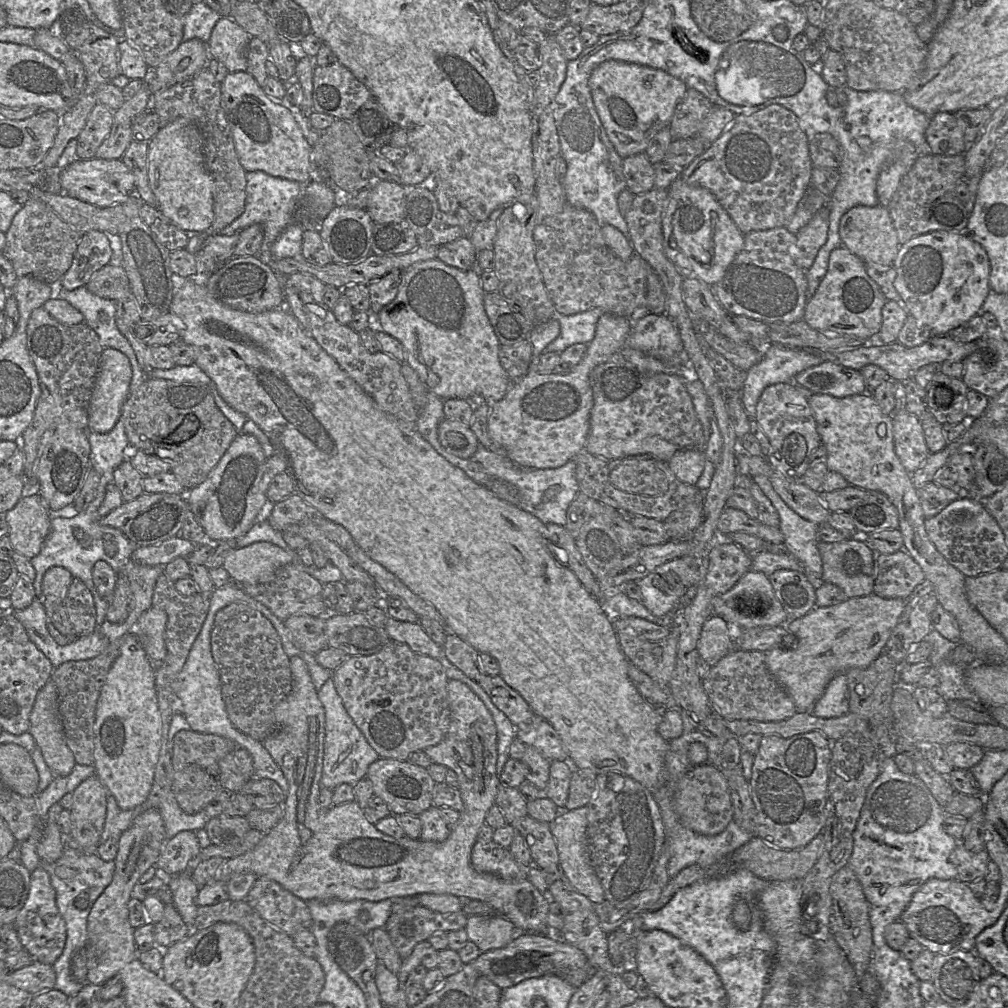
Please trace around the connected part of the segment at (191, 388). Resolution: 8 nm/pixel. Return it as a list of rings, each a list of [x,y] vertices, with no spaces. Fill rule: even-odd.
[[[146,377],[139,388],[129,394],[122,406],[120,418],[124,423],[131,450],[143,450],[147,454],[153,454],[152,451],[159,444],[171,443],[172,440],[172,445],[161,446],[161,449],[168,449],[167,462],[171,465],[171,472],[186,490],[206,479],[239,434],[215,403],[211,386],[201,382],[176,382]],[[188,414],[195,415],[200,425],[190,438],[179,441],[179,434],[182,432],[173,436],[172,434],[178,430]]]

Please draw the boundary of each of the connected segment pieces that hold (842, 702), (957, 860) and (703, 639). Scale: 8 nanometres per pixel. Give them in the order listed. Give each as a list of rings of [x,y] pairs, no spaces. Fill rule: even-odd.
[[[845,674],[833,678],[814,704],[811,714],[820,718],[835,718],[849,712],[849,690]]]
[[[959,843],[950,855],[950,862],[958,870],[957,879],[964,883],[984,879],[989,861],[989,853],[986,849],[971,852],[962,843]]]
[[[711,615],[703,623],[697,643],[698,653],[710,667],[725,657],[734,647],[731,630],[721,617]]]

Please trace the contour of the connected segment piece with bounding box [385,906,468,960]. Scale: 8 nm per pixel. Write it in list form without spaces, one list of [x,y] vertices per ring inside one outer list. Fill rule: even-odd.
[[[416,906],[402,914],[389,916],[385,929],[402,960],[408,958],[414,947],[427,941],[436,932],[450,932],[466,928],[468,916],[463,912],[440,913]]]

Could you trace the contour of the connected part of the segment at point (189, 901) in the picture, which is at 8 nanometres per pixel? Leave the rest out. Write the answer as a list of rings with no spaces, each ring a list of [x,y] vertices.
[[[180,873],[167,876],[167,886],[171,892],[173,905],[184,923],[191,928],[197,915],[199,887],[190,875]]]

